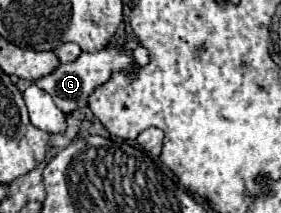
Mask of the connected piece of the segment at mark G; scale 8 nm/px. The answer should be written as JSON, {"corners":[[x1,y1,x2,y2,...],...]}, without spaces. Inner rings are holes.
{"corners":[[111,40,103,50,99,52,81,52,73,62,67,62,67,64,59,64,51,74,35,80,35,86,45,90,53,102,57,104,57,108,65,114,71,114,71,112,77,112,81,108,87,106,87,100,89,96,99,88,103,86,105,82,111,80,111,76,115,72,123,72,123,74,137,74,139,66,135,64,135,58,133,58,133,52,123,44,123,42,115,42]]}

